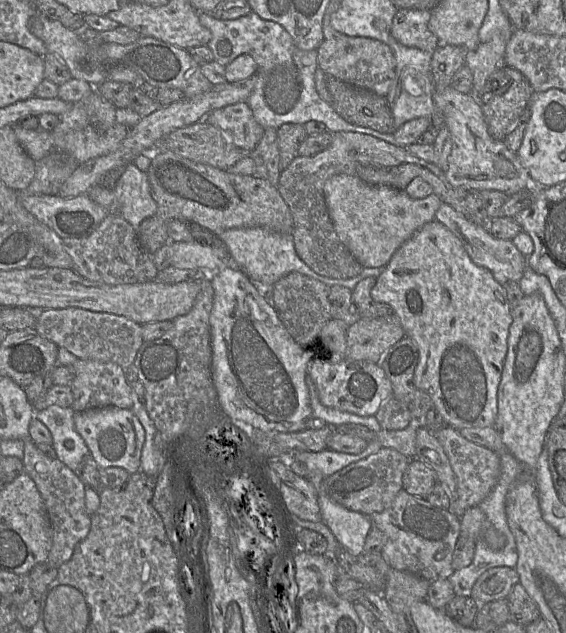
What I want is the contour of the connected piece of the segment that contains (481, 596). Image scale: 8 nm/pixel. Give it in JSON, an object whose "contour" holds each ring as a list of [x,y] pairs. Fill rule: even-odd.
{"contour":[[[501,566],[482,573],[474,583],[470,597],[479,604],[506,599],[513,586],[519,582],[515,568]]]}

